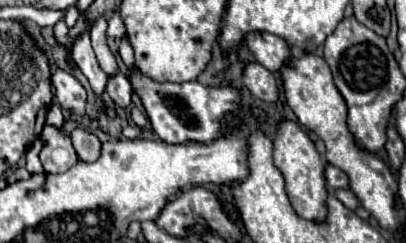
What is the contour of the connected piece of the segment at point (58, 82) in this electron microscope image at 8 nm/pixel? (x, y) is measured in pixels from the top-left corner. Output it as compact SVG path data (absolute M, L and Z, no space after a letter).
M56 69L52 73L52 85L56 89L56 97L64 109L74 113L76 117L86 115L86 89L64 69Z

